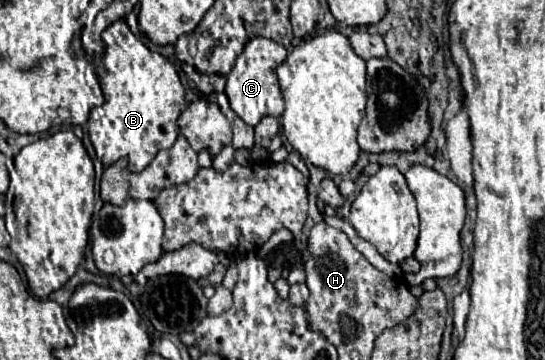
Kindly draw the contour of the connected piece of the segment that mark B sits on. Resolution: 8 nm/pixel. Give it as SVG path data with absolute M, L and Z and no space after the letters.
M125 20L113 22L101 36L105 42L105 56L97 75L105 104L91 110L87 133L103 166L127 156L129 170L141 172L159 150L171 148L177 140L177 118L187 106L185 88L173 64L137 40Z

